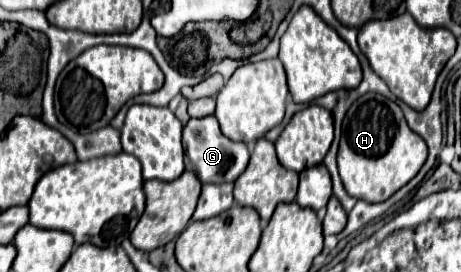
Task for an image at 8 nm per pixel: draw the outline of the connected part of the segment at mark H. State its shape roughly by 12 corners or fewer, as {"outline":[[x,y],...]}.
{"outline":[[368,92],[346,112],[338,170],[350,196],[388,200],[426,142]]}

